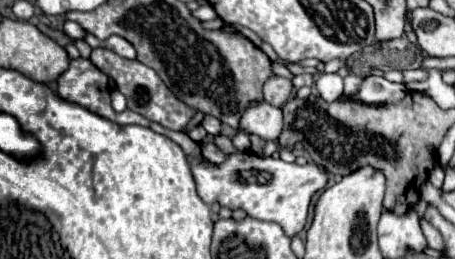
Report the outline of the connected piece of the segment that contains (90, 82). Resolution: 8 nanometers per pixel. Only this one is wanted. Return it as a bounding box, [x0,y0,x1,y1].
[58,57,200,157]

